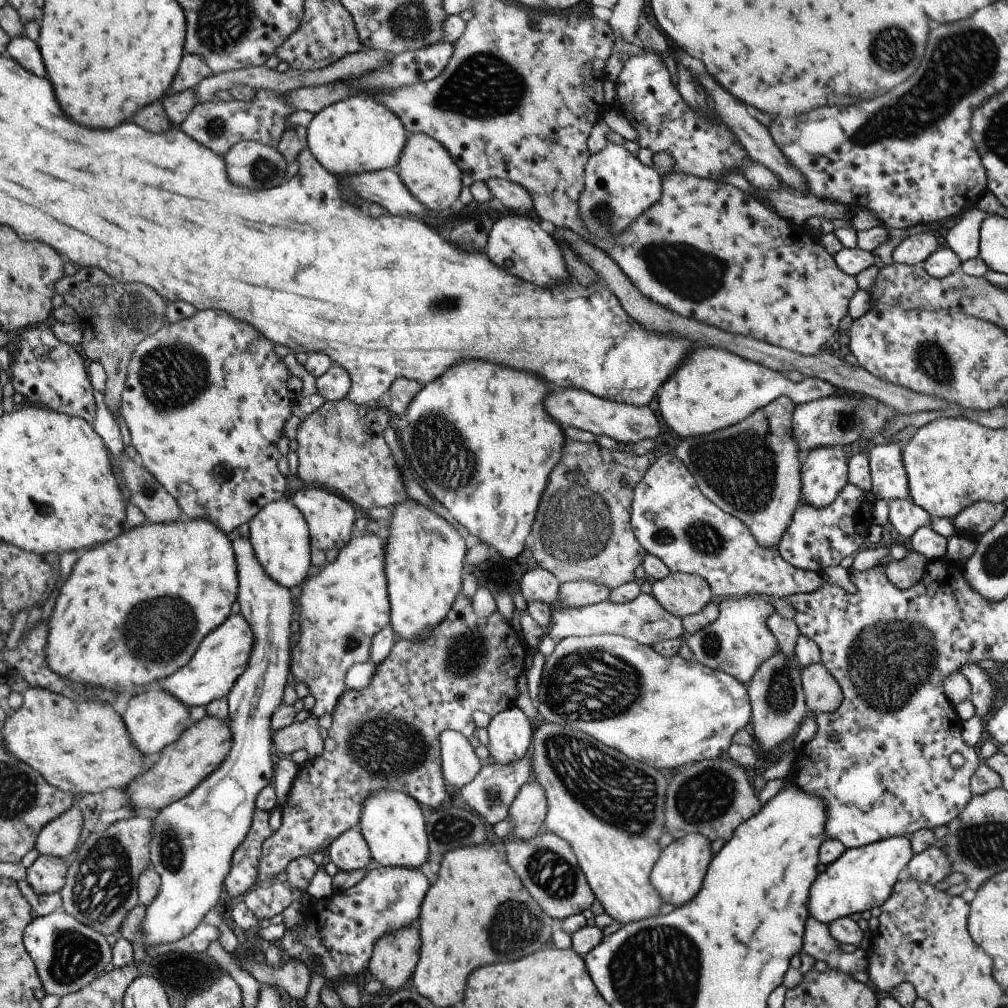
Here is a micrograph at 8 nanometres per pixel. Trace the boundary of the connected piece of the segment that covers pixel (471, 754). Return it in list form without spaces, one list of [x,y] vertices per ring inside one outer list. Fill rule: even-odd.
[[[454,729],[442,732],[441,768],[446,784],[461,789],[470,784],[483,767],[468,737]]]

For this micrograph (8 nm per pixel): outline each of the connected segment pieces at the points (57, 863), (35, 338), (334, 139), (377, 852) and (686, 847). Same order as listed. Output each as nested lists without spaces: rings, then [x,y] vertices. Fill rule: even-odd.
[[[39,855],[32,866],[26,869],[26,880],[36,894],[59,893],[66,880],[69,867],[58,856]]]
[[[39,325],[21,335],[20,350],[11,358],[11,382],[15,392],[20,392],[29,404],[96,422],[96,400],[82,354],[77,347],[56,338],[50,326]]]
[[[352,96],[331,104],[328,108],[317,112],[307,129],[307,148],[338,179],[348,174],[364,174],[364,172],[378,172],[378,170],[392,169],[398,164],[402,150],[406,146],[409,133],[396,114],[388,110],[384,104],[378,104],[366,96]]]
[[[400,790],[372,792],[362,804],[360,830],[370,849],[374,864],[383,867],[421,868],[428,858],[426,821],[412,796]]]
[[[687,834],[674,839],[671,844],[661,850],[660,856],[650,873],[650,882],[660,894],[662,902],[676,906],[676,909],[688,904],[702,886],[708,865],[713,857],[711,842],[702,834]]]

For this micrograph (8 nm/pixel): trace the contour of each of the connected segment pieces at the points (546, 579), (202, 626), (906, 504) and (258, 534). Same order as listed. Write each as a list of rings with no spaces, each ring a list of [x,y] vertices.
[[[534,565],[522,577],[519,588],[518,602],[521,606],[527,606],[528,602],[546,602],[555,604],[558,601],[560,582],[546,568]]]
[[[182,517],[176,522],[166,522],[166,524],[148,522],[146,526],[131,528],[110,542],[104,542],[96,548],[90,548],[90,550],[80,553],[78,560],[72,567],[71,574],[60,589],[48,621],[49,638],[46,642],[45,653],[50,670],[56,672],[58,676],[70,680],[70,682],[90,686],[90,688],[112,690],[117,695],[124,692],[126,688],[138,689],[151,682],[164,680],[174,672],[182,670],[197,653],[201,642],[218,626],[222,626],[230,614],[230,608],[236,600],[236,590],[240,588],[240,579],[236,578],[236,564],[234,562],[236,560],[234,560],[234,552],[230,548],[228,536],[222,530],[218,530],[213,522],[203,518],[190,520]]]
[[[887,500],[889,521],[898,534],[910,538],[919,528],[930,527],[931,514],[911,500]]]
[[[282,498],[266,505],[252,521],[250,527],[250,542],[256,551],[258,562],[265,567],[266,574],[280,586],[290,589],[298,586],[309,576],[310,572],[310,538],[309,524],[305,515],[289,498]]]

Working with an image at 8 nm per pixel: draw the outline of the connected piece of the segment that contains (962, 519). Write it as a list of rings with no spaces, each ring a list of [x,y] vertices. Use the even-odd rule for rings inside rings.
[[[974,502],[968,508],[961,510],[952,524],[956,526],[958,535],[974,537],[976,540],[986,534],[998,520],[1002,520],[1007,508],[1004,503]]]

